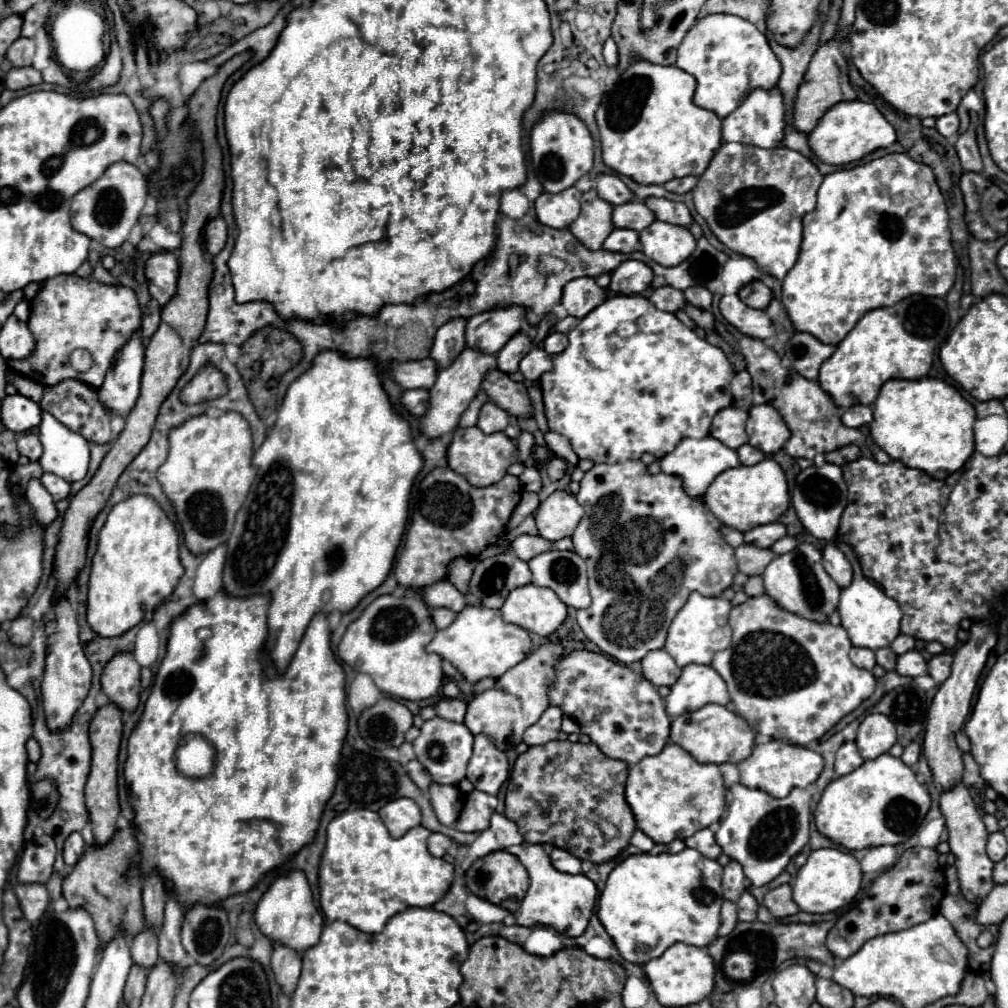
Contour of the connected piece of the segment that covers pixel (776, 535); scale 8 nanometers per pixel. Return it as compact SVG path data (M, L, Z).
M769 523L769 525L759 525L751 531L745 533L745 543L757 545L757 547L771 547L775 541L779 541L787 533L783 523Z

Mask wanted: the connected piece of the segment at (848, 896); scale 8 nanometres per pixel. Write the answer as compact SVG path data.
M815 849L807 863L799 869L793 881L793 899L801 911L807 913L829 913L841 909L853 901L861 887L861 865L849 853L841 849Z

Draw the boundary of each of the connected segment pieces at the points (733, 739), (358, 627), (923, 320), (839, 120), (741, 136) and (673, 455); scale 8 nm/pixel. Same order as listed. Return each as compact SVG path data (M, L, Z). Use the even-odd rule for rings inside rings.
M705 705L695 713L685 713L671 723L671 741L687 749L699 763L739 763L755 747L755 731L749 723L723 705Z
M381 595L347 627L337 653L347 665L355 667L355 671L367 673L383 693L421 701L435 697L443 685L441 657L425 651L435 633L437 627L433 625L431 611L421 599Z
M907 297L893 307L865 313L859 323L837 345L837 351L821 365L819 385L831 393L841 409L851 405L871 405L881 385L889 379L921 379L929 373L935 349L947 339L949 315L941 297Z
M859 99L841 101L833 105L817 123L817 127L809 133L809 145L815 151L815 155L831 165L845 165L857 161L875 149L889 147L891 143L895 143L893 125L883 117L883 113L873 103L865 103Z
M779 87L753 89L749 97L723 119L723 141L737 141L743 145L755 145L763 149L779 147L785 133L785 101Z
M707 435L705 439L681 439L679 445L661 459L661 471L669 473L669 475L677 475L683 481L683 489L689 497L703 497L707 487L713 483L713 479L723 473L725 469L737 467L741 465L737 451L725 447L721 441L713 439L711 435Z

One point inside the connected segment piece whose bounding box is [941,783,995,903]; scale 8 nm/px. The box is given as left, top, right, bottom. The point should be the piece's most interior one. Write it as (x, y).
(967, 835)

